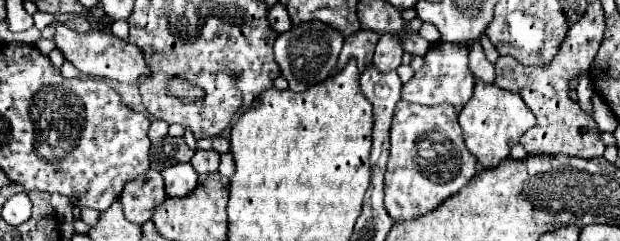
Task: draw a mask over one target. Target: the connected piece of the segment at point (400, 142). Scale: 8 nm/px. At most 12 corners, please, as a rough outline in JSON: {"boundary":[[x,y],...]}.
{"boundary":[[398,101],[384,173],[414,219],[476,173],[452,105]]}

